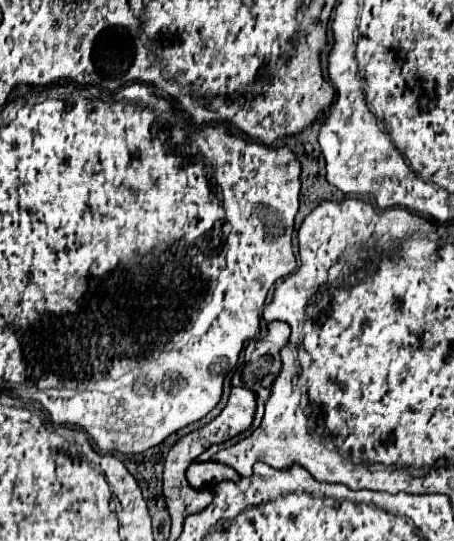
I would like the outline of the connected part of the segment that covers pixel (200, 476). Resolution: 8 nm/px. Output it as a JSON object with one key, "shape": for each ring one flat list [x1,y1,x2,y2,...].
{"shape":[[205,461,205,463,193,463,189,469,187,469,187,481,189,485,193,485,193,489,207,489,209,485,213,483,219,483,219,481,239,481,239,473,233,469,233,467,227,467,227,465,219,465,219,463,211,463,211,461]]}

